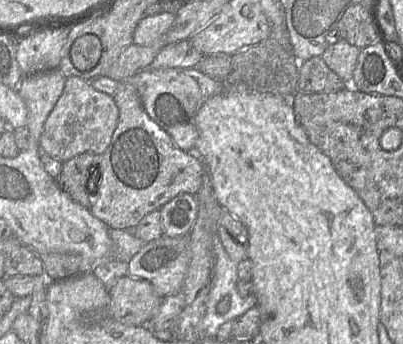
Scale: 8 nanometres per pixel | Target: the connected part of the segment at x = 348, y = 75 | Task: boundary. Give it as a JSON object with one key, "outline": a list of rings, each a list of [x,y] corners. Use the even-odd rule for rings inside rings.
{"outline":[[[340,39],[335,44],[327,45],[322,59],[345,83],[351,83],[361,49]]]}

